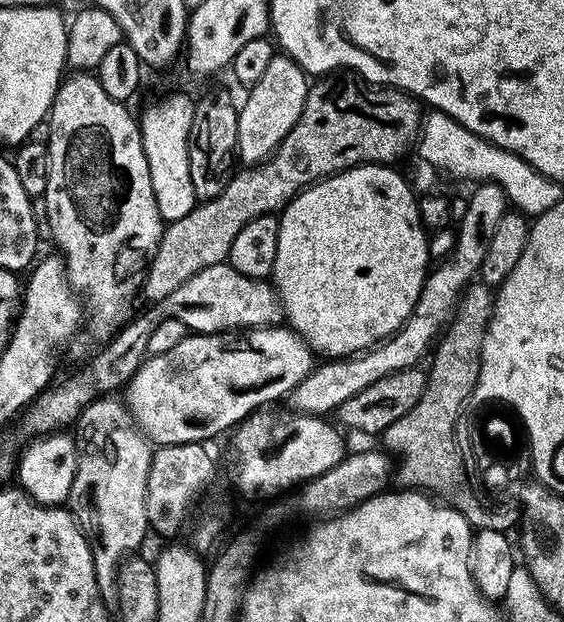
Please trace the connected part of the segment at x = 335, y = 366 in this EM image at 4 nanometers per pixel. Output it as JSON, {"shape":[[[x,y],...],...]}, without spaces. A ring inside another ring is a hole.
{"shape":[[[481,183],[469,197],[465,210],[461,213],[461,226],[457,229],[457,246],[453,254],[425,278],[425,285],[421,289],[421,297],[413,308],[413,314],[405,320],[400,331],[394,333],[387,341],[372,349],[358,353],[351,357],[329,359],[318,364],[309,373],[299,387],[295,387],[291,394],[291,402],[298,414],[319,417],[336,411],[341,403],[370,387],[376,380],[383,379],[395,372],[412,369],[425,357],[425,352],[434,348],[435,342],[442,336],[443,330],[450,324],[458,310],[462,294],[471,282],[478,276],[483,255],[487,255],[487,247],[491,247],[491,238],[499,228],[499,219],[507,211],[507,198],[504,190],[492,183]]]}

